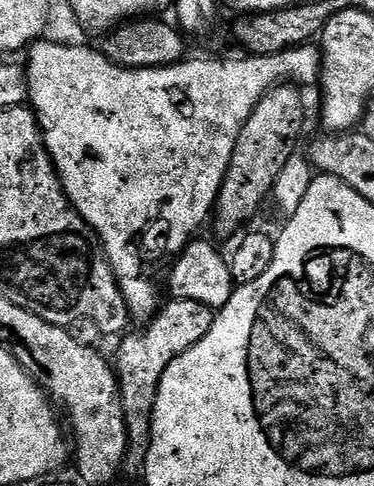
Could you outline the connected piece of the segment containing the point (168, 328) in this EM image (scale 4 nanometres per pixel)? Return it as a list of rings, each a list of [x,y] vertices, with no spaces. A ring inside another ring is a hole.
[[[169,299],[167,303],[145,325],[147,328],[143,333],[127,333],[118,346],[118,355],[112,358],[112,365],[120,383],[118,394],[122,397],[126,429],[133,445],[135,442],[142,447],[149,443],[151,415],[154,411],[155,396],[158,394],[159,380],[172,360],[189,353],[189,350],[211,331],[214,323],[215,311],[207,305],[180,299]]]

